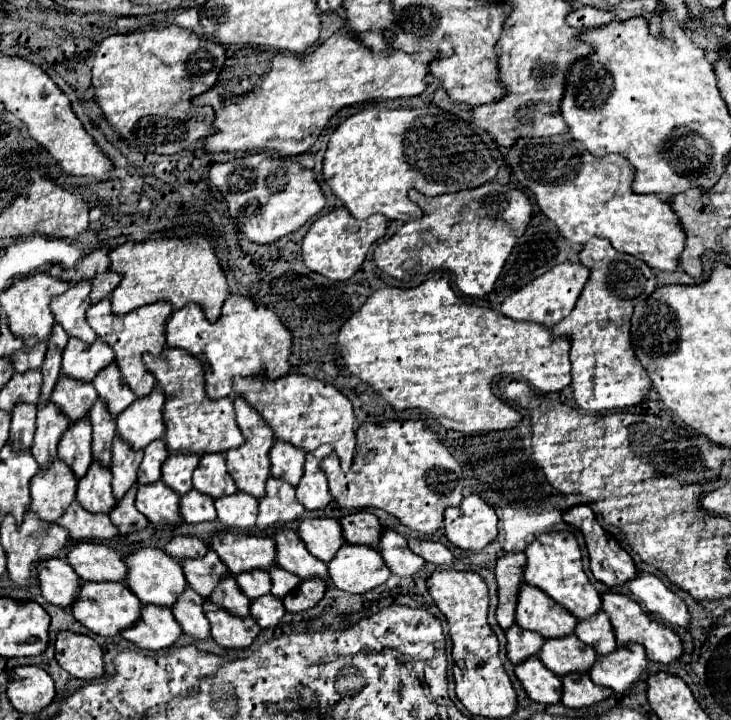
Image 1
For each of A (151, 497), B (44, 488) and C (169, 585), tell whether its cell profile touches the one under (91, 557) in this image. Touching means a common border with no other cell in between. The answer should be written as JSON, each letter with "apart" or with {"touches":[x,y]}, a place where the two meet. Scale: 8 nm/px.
{"A":"apart","B":"apart","C":{"touches":[127,568]}}

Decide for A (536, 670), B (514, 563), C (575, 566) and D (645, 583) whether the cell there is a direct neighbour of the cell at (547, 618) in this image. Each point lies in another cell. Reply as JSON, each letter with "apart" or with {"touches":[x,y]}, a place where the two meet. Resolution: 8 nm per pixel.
{"A":"apart","B":{"touches":[517,601]},"C":{"touches":[552,598]},"D":"apart"}

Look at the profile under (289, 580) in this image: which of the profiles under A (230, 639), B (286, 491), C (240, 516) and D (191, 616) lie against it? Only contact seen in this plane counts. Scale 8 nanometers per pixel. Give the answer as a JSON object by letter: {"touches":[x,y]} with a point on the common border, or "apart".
{"A":"apart","B":"apart","C":"apart","D":"apart"}

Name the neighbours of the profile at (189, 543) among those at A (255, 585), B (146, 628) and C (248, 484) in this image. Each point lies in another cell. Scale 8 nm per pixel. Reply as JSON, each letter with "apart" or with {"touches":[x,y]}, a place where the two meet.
{"A":"apart","B":"apart","C":"apart"}

